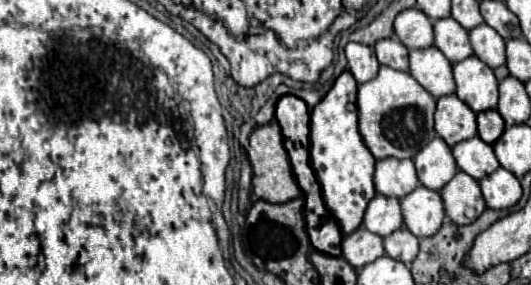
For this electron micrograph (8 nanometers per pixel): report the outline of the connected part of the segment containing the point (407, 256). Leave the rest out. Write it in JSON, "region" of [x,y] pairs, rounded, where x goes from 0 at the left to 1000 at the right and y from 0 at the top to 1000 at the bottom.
{"region":[[[750,804],[723,832],[723,881],[731,902],[772,930],[787,888],[787,839],[768,804]]]}

